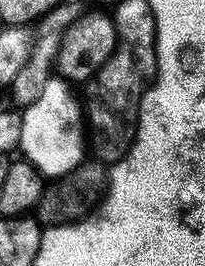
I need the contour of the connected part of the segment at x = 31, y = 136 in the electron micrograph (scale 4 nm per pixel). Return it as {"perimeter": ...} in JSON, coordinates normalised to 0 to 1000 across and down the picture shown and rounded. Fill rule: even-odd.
{"perimeter":[[[239,293],[171,380],[137,406],[107,410],[93,556],[107,583],[229,669],[337,654],[337,639],[415,602],[415,421],[395,376],[385,391],[346,331],[351,320],[302,293]]]}

